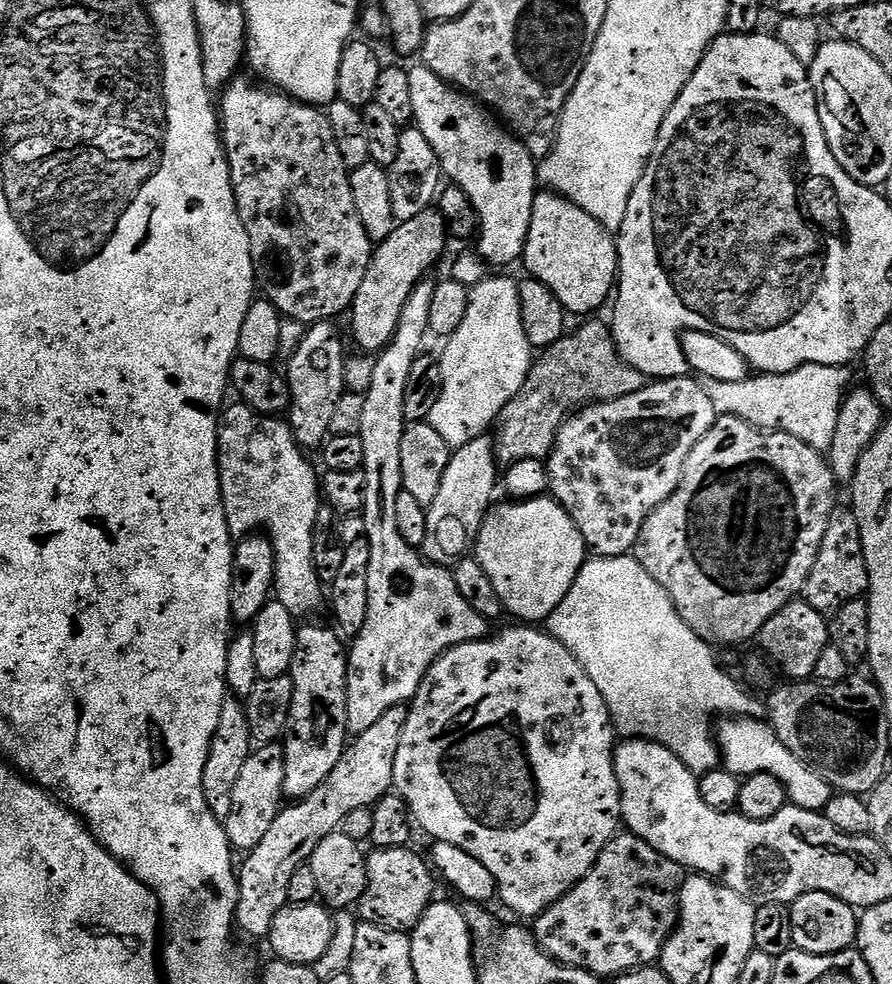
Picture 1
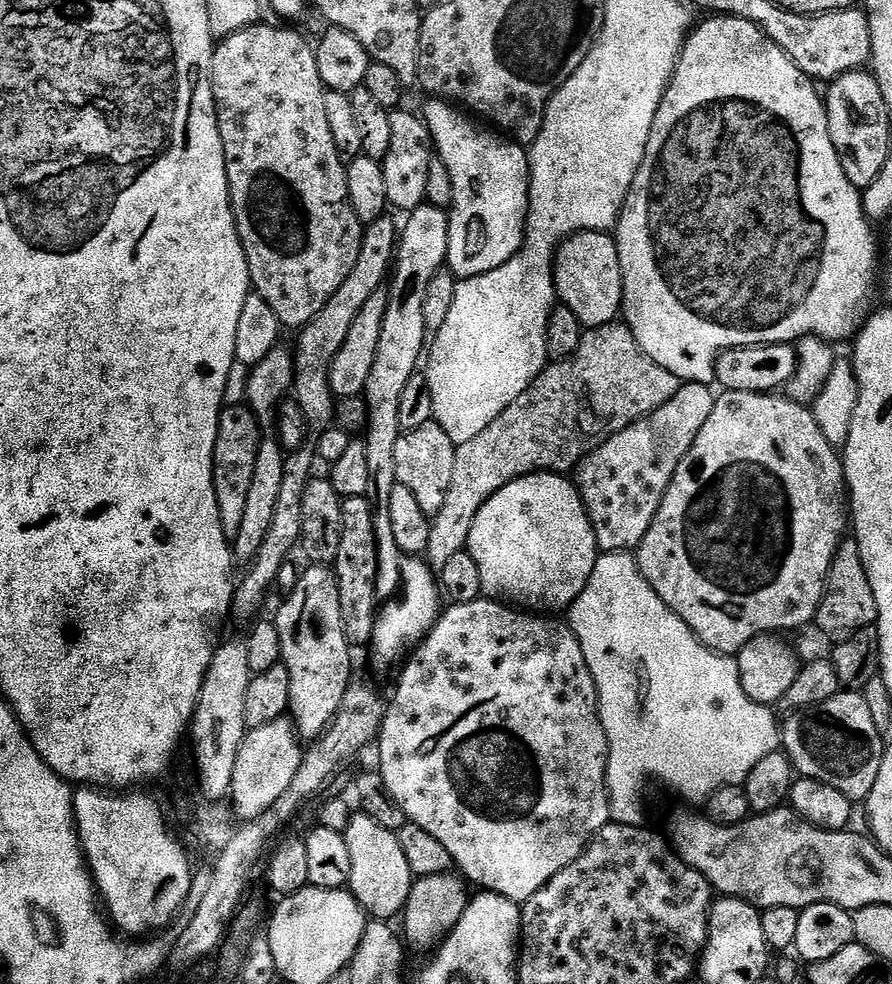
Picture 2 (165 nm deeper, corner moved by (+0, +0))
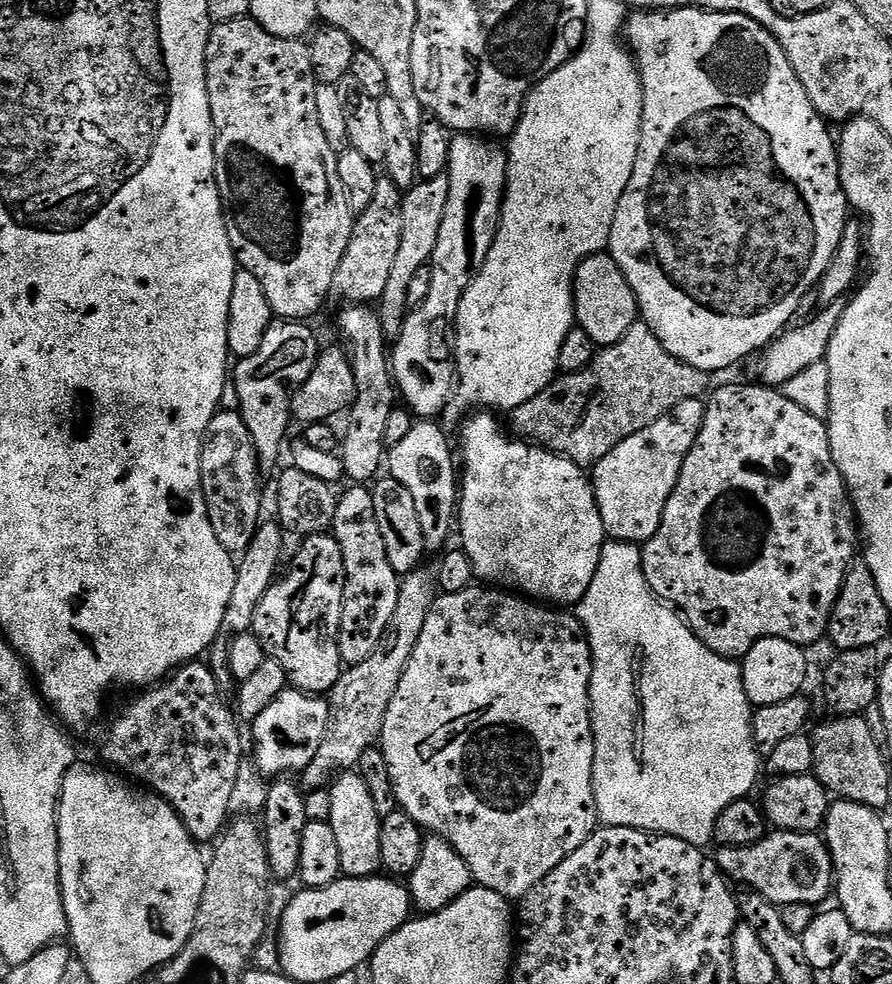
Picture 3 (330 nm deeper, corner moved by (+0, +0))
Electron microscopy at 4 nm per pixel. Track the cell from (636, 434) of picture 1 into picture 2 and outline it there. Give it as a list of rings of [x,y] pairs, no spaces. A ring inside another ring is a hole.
[[[681,383],[678,394],[666,406],[640,417],[580,461],[574,483],[601,553],[628,554],[640,547],[674,478],[674,470],[678,470],[678,462],[686,458],[698,430],[706,426],[706,418],[714,410],[716,396],[712,391],[707,384]]]

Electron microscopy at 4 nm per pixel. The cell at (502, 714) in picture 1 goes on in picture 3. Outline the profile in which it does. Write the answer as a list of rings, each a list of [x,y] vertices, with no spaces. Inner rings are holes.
[[[473,586],[462,590],[458,594],[446,592],[437,595],[434,606],[430,610],[430,615],[426,617],[426,626],[422,626],[422,634],[418,634],[418,646],[414,646],[414,654],[410,654],[410,662],[402,674],[402,682],[398,682],[398,690],[394,690],[394,698],[390,698],[390,710],[386,710],[386,722],[380,731],[378,746],[386,754],[386,766],[390,766],[390,782],[394,786],[399,811],[410,814],[410,818],[414,818],[414,822],[418,822],[425,833],[440,836],[446,842],[450,842],[450,846],[454,846],[454,850],[462,858],[462,862],[466,862],[473,881],[479,887],[494,890],[494,894],[504,897],[509,902],[523,900],[526,893],[534,890],[534,886],[538,886],[538,882],[542,882],[542,878],[546,878],[546,874],[550,874],[550,870],[554,870],[554,866],[558,866],[558,862],[570,858],[570,854],[574,854],[574,850],[578,850],[578,846],[582,846],[582,842],[586,842],[586,838],[590,838],[590,834],[596,831],[598,827],[594,782],[592,781],[592,775],[594,774],[592,707],[588,697],[591,677],[592,651],[590,650],[590,642],[588,641],[588,635],[580,624],[580,619],[575,614],[568,610],[557,610],[555,607],[545,606],[543,603],[531,598],[525,598],[512,590],[501,590],[496,586]]]

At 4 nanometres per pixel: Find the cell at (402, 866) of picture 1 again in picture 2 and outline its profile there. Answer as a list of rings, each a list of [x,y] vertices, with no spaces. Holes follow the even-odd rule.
[[[364,812],[353,814],[343,833],[350,853],[350,878],[346,885],[347,891],[352,893],[352,897],[364,907],[365,913],[373,921],[394,921],[395,916],[397,919],[403,913],[414,883],[410,866],[406,866],[406,858],[398,846],[396,833],[386,830],[386,826],[378,826],[378,822],[374,822],[374,818],[370,818]]]

